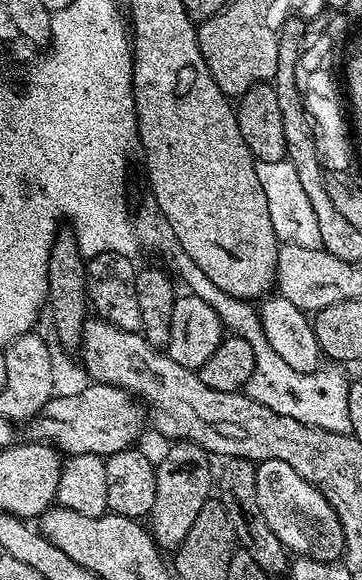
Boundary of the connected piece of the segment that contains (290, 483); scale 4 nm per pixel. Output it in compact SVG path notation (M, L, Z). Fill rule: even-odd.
M262 460L256 464L256 497L258 506L262 510L262 518L266 518L270 530L278 534L285 548L291 550L296 556L309 556L315 560L339 561L344 554L344 527L338 514L326 497L315 488L294 466L281 460Z

